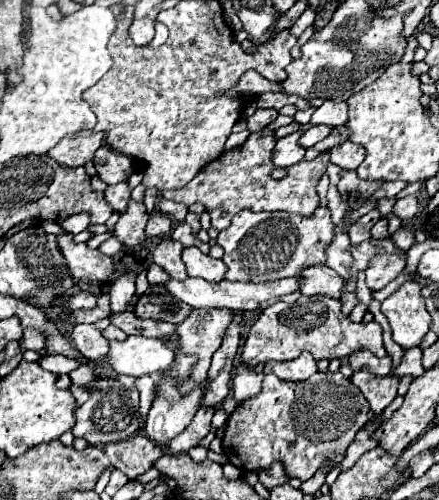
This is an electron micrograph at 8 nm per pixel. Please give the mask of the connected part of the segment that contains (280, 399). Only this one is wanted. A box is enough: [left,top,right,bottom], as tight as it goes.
[223,372,369,480]

